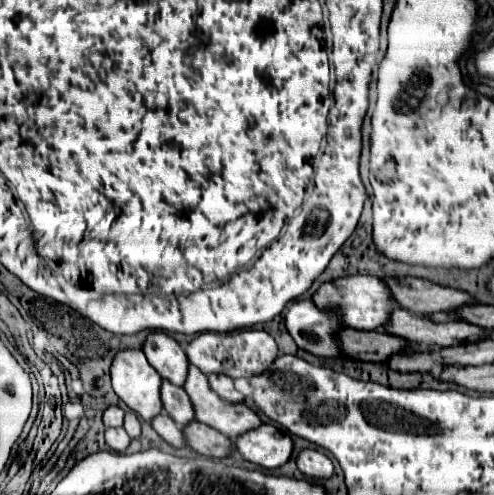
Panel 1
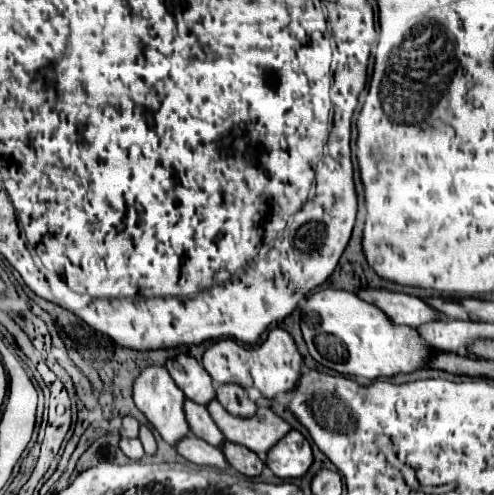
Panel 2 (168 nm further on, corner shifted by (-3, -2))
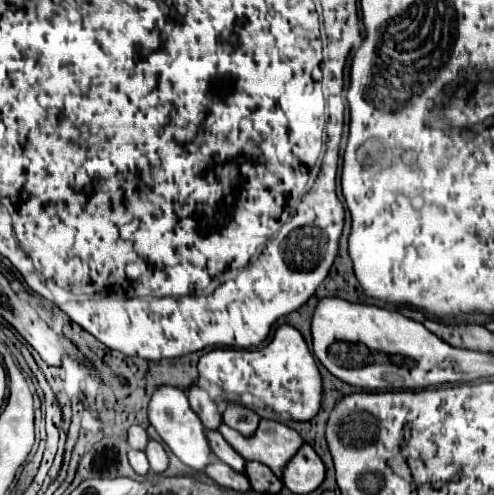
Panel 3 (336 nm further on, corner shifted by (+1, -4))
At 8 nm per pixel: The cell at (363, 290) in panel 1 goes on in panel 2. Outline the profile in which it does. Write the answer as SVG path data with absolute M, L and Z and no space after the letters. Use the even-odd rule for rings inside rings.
M360 288L356 294L364 302L370 302L376 308L380 308L394 324L398 322L402 326L418 328L420 324L426 324L434 318L444 318L440 312L432 310L424 300L404 292L390 292L382 288Z

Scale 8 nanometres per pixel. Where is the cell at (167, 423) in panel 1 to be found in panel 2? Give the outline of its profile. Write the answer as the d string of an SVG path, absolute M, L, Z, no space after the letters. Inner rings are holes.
M186 436L182 440L178 440L176 450L180 456L184 456L186 460L200 464L200 466L218 466L218 468L228 468L228 462L224 460L224 456L220 454L220 450L216 446L210 446L206 442L202 442L196 436Z

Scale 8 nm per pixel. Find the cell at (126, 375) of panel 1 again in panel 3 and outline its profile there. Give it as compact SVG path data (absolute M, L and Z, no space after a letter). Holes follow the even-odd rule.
M160 386L148 406L148 418L152 422L152 426L156 428L156 432L160 434L160 438L168 444L168 448L190 468L204 472L206 466L212 462L212 450L206 438L206 428L202 426L198 414L190 408L188 398L182 390L172 388L172 386Z

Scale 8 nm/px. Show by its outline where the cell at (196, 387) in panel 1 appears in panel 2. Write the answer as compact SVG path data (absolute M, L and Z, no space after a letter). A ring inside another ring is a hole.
M212 398L206 408L226 440L250 448L262 460L266 450L270 450L270 446L274 446L274 442L278 442L290 430L290 424L268 408L258 408L258 412L250 418L240 418L226 412L216 398Z

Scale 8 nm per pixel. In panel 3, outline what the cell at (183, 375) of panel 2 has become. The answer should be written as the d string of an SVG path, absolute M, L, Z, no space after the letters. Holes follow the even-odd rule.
M192 386L188 392L188 400L190 406L194 408L194 412L200 416L202 424L206 426L206 430L218 430L222 424L222 414L218 412L218 406L214 404L214 400L210 400L208 392L202 386Z

